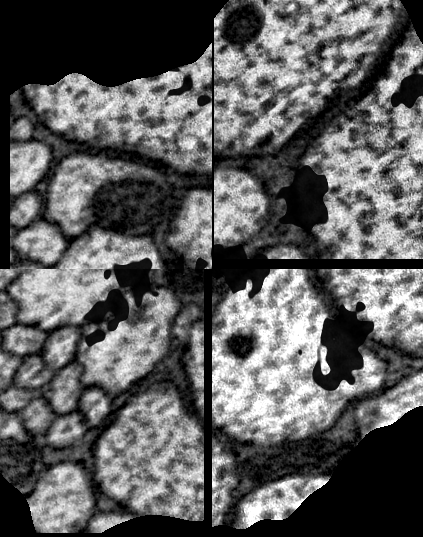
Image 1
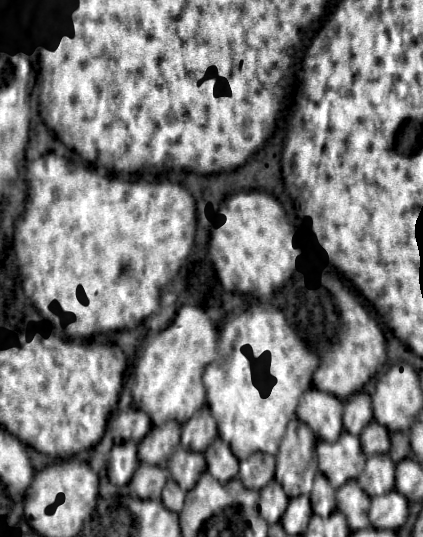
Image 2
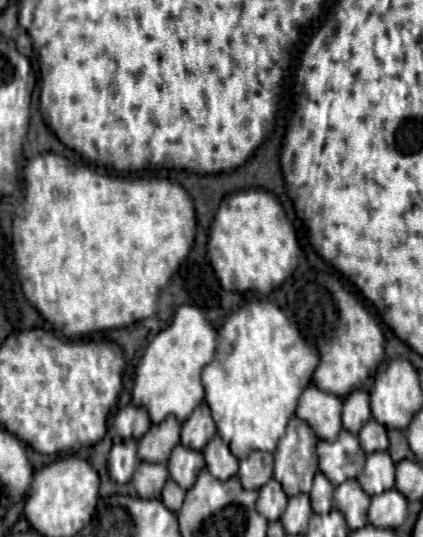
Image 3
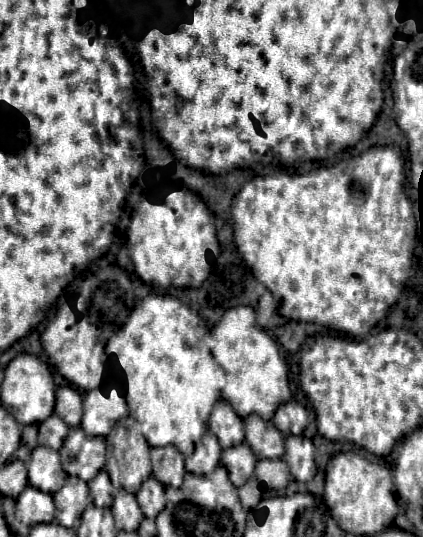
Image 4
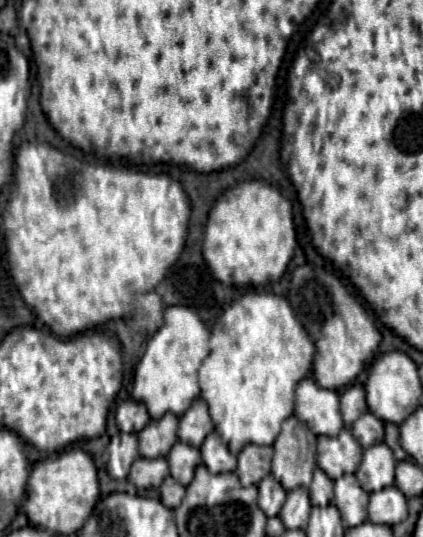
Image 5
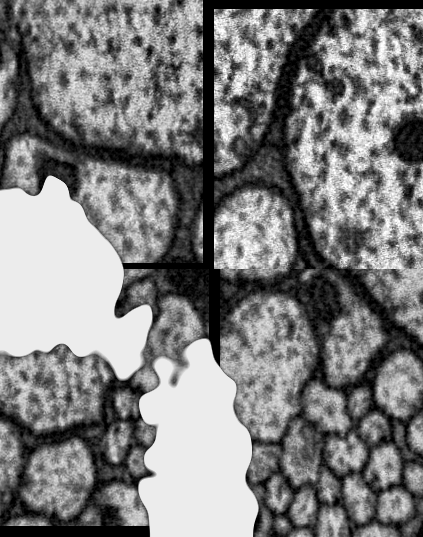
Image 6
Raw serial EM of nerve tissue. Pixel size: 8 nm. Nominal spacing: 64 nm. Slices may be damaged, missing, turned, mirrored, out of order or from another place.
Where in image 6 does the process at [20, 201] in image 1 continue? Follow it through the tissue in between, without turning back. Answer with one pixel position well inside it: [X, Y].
[361, 404]

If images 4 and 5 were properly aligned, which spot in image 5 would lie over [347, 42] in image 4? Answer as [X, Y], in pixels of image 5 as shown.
[75, 42]

